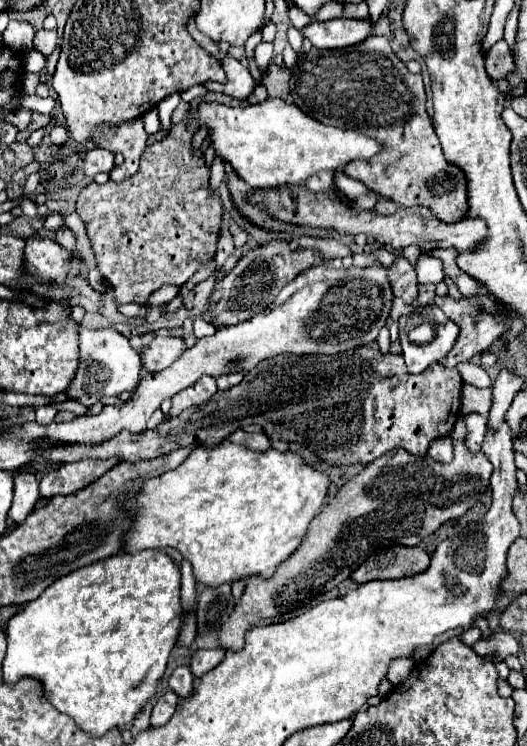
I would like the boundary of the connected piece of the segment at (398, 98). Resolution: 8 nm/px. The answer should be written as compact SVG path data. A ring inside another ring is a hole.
M372 35L370 39L346 47L346 49L312 49L310 53L300 53L298 63L292 69L290 77L290 95L292 101L310 117L318 119L324 125L356 129L368 137L378 139L384 145L382 153L374 155L368 161L354 161L346 165L344 173L352 179L362 181L370 191L392 199L396 205L402 207L430 207L434 215L446 223L462 221L468 213L468 187L466 175L460 167L446 161L438 137L434 133L432 119L426 113L426 95L422 85L422 75L412 75L406 65L396 57L386 37Z

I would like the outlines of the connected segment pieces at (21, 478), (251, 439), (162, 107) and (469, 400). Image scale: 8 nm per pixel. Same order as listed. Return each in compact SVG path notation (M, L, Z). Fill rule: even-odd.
M14 473L14 501L8 511L12 523L22 525L38 501L38 481L32 473Z
M236 429L234 433L228 435L228 441L230 443L238 443L238 445L244 445L248 449L254 449L254 451L266 451L270 447L268 443L268 437L264 433L246 433L242 429Z
M174 93L174 95L170 95L170 97L166 97L162 103L158 103L158 111L160 111L160 121L162 121L162 127L166 129L166 131L170 131L170 127L172 127L172 121L170 121L170 115L172 115L172 111L178 107L178 103L180 103L180 95L178 93Z
M466 385L462 387L462 415L470 415L470 413L480 413L480 415L488 415L490 409L490 389L478 389L474 385Z

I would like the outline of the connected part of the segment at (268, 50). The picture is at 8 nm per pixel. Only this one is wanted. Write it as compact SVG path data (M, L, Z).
M260 43L254 49L254 57L256 57L256 63L258 63L260 73L264 75L266 69L268 69L268 63L272 61L272 43Z

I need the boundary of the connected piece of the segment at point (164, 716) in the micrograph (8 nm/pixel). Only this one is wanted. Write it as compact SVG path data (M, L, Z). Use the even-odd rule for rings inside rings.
M168 691L166 695L162 695L154 709L152 709L152 719L150 719L150 725L152 727L160 727L164 725L176 711L176 703L178 703L178 695L174 695L174 691Z

